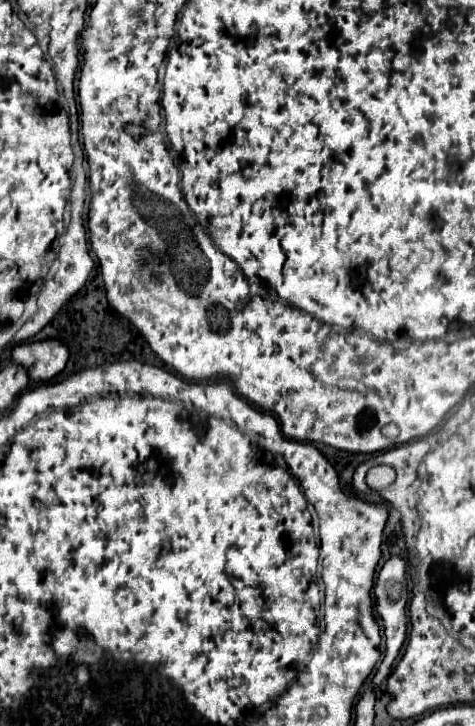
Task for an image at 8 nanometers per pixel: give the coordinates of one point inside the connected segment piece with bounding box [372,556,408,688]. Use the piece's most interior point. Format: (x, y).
(391, 589)

